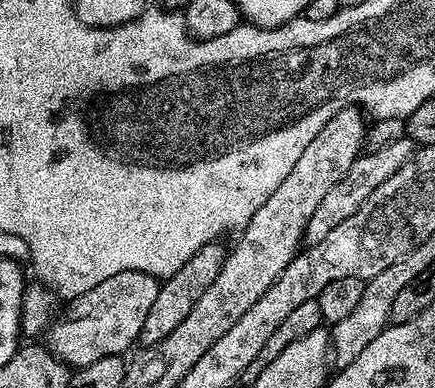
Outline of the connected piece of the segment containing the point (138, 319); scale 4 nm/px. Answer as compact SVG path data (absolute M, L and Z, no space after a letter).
M116 272L116 276L108 276L108 280L100 280L96 288L78 295L69 303L66 315L55 317L44 331L44 345L50 353L65 362L71 368L96 364L96 360L104 360L104 356L122 356L130 345L138 342L140 328L144 328L144 319L156 301L159 279L144 272Z

